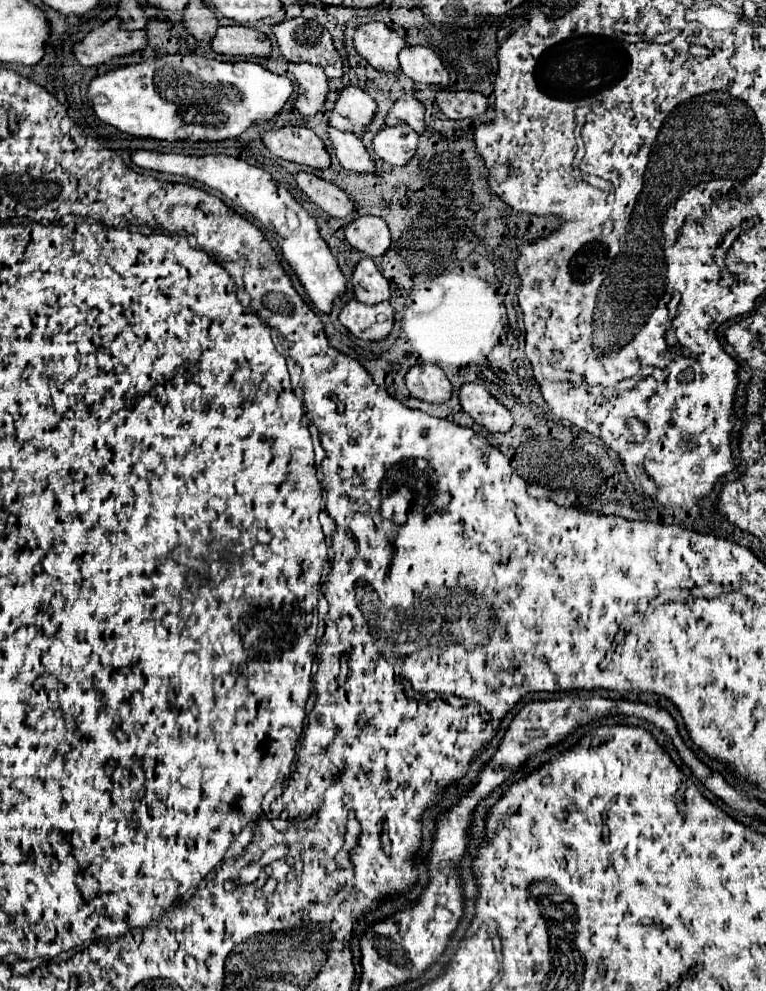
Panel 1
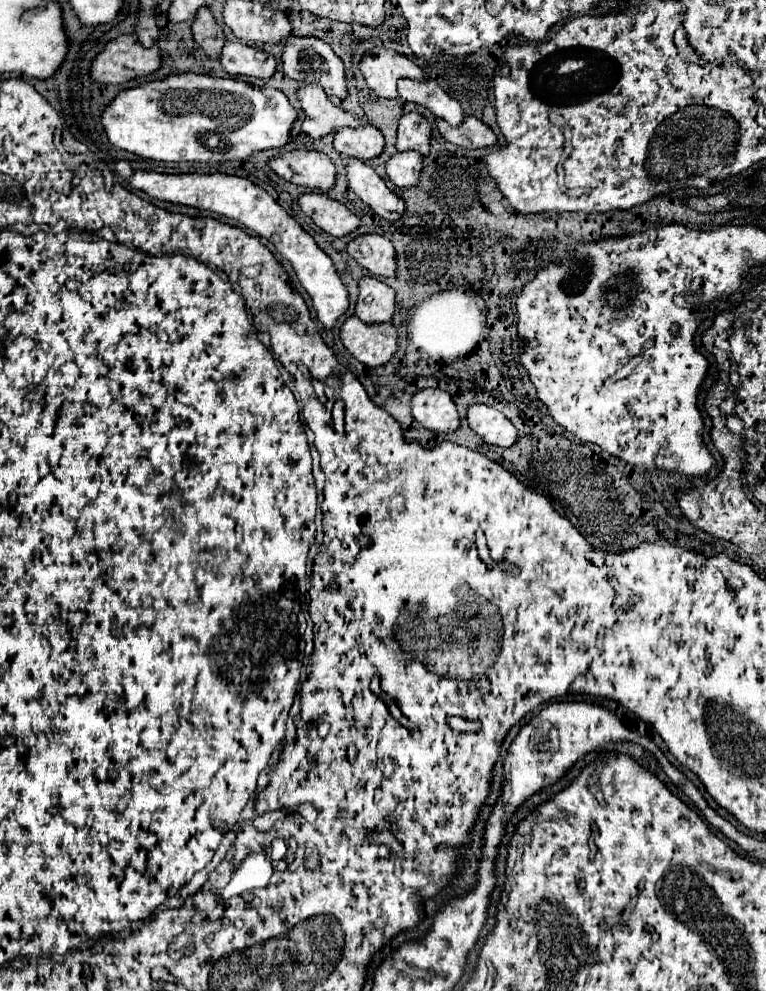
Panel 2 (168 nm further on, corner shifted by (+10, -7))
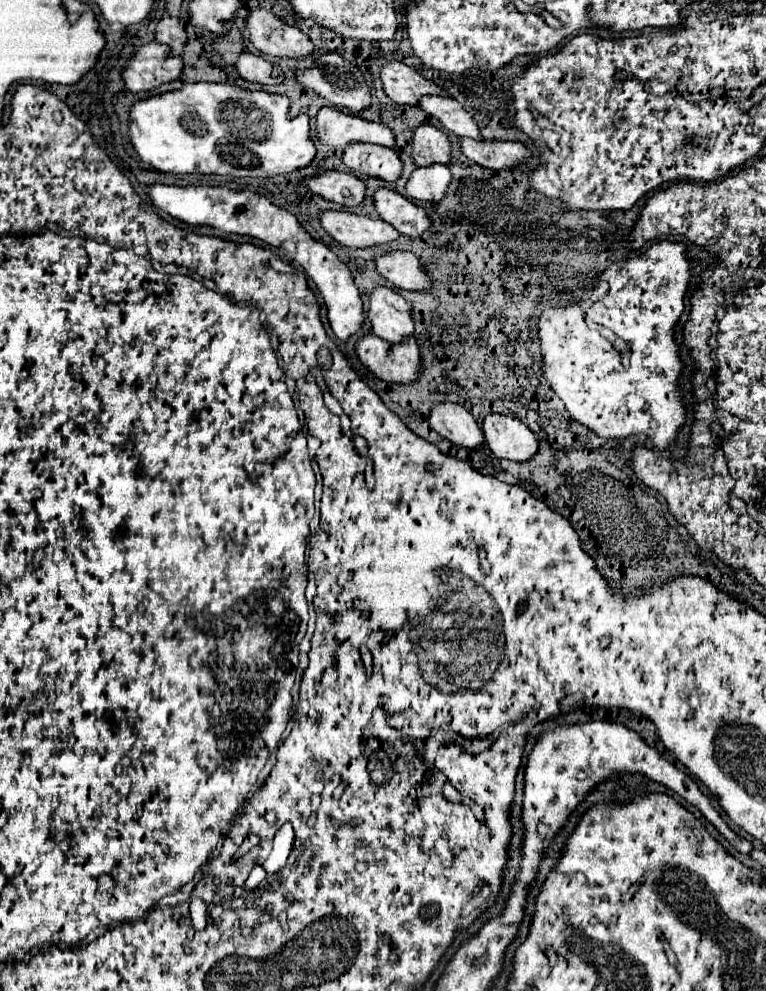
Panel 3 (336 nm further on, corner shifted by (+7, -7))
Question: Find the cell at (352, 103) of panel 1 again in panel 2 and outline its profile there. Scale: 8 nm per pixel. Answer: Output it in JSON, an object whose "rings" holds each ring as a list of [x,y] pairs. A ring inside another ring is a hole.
{"rings":[[[365,120],[363,126],[357,126],[357,128],[339,128],[335,132],[333,146],[343,156],[369,160],[381,152],[383,134]]]}

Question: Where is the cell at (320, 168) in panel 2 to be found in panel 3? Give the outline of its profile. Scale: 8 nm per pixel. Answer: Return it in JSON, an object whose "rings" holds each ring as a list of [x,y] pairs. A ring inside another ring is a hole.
{"rings":[[[322,172],[316,178],[306,180],[312,192],[322,196],[324,200],[344,204],[344,206],[358,206],[366,198],[364,182],[348,172]]]}

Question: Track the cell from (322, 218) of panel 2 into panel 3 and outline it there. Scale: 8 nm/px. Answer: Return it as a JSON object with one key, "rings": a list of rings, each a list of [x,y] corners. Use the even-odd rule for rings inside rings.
{"rings":[[[324,212],[322,228],[342,246],[368,248],[396,242],[400,234],[384,220],[356,216],[350,212]]]}

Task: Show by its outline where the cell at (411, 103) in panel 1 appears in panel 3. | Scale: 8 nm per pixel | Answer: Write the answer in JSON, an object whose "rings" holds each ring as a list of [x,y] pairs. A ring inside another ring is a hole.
{"rings":[[[422,124],[414,130],[414,146],[412,146],[412,158],[416,166],[432,166],[432,164],[448,164],[452,158],[452,144],[450,138],[430,126]]]}

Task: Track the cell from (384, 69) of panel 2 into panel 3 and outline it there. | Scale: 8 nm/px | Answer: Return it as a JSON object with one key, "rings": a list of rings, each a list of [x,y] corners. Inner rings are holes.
{"rings":[[[390,62],[382,68],[382,84],[388,98],[396,104],[418,106],[418,100],[426,94],[448,96],[438,84],[426,80],[416,68],[410,68],[402,62]]]}

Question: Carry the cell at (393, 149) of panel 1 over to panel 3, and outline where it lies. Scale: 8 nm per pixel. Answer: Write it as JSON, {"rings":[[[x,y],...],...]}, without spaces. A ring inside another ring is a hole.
{"rings":[[[438,164],[428,168],[416,168],[406,184],[406,192],[410,198],[420,202],[440,202],[446,196],[450,180],[452,172],[448,170],[448,166]]]}

